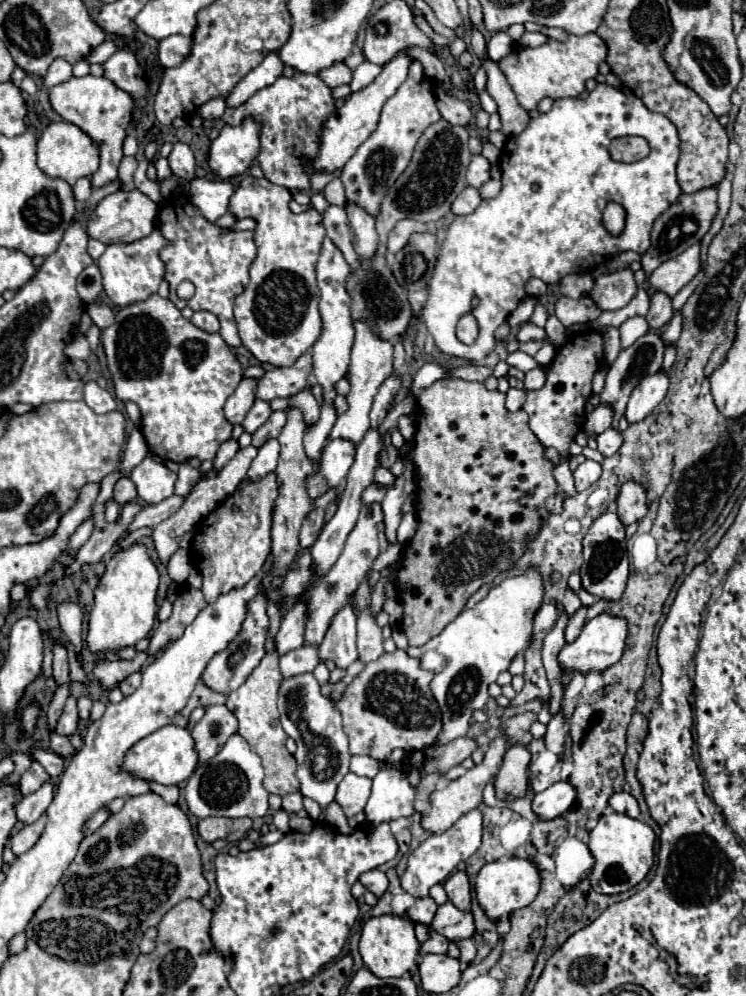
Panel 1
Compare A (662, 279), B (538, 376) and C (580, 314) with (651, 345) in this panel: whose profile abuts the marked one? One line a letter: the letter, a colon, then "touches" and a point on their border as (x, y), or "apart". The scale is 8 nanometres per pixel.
A: apart
B: apart
C: apart

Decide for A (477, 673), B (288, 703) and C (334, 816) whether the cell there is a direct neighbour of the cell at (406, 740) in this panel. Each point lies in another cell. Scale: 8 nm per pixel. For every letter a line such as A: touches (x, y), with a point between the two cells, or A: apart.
A: touches (437, 706)
B: touches (342, 728)
C: apart

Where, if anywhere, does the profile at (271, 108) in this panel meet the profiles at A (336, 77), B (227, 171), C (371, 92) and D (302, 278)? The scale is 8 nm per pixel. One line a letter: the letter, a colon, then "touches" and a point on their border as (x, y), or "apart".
A: touches (324, 82)
B: touches (258, 132)
C: touches (319, 140)
D: touches (277, 184)

